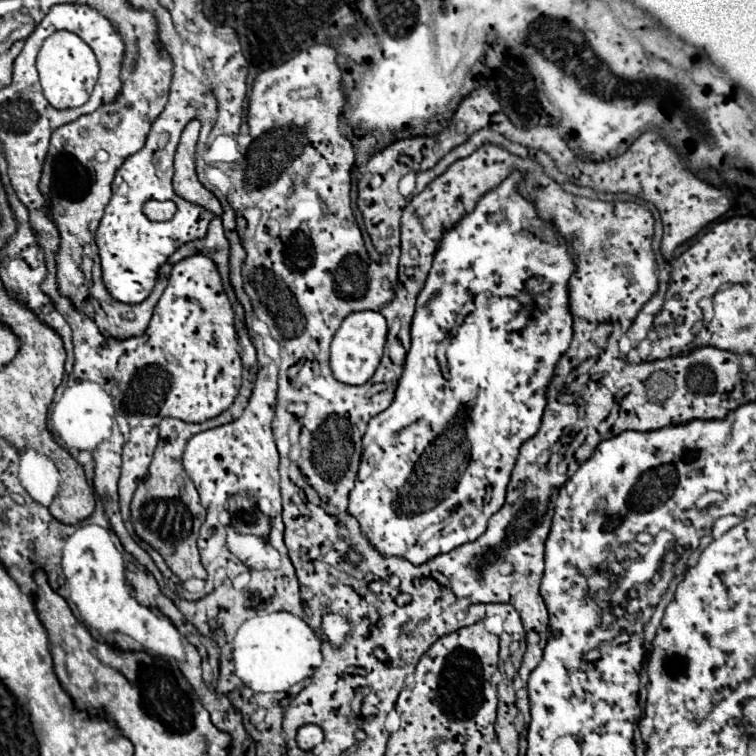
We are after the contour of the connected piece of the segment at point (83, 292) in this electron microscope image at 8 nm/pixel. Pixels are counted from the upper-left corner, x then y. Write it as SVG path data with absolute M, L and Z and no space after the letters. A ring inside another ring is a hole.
M103 106L93 114L85 114L75 122L69 122L53 132L49 154L45 158L43 174L41 174L41 192L49 200L53 222L57 224L61 234L61 248L57 252L59 292L67 296L79 312L89 316L97 324L103 336L113 336L123 340L145 332L151 320L153 308L159 302L163 290L167 288L167 276L159 274L159 280L151 296L139 306L117 302L103 284L101 262L99 262L99 252L97 252L93 232L99 228L99 222L105 214L105 206L111 200L111 182L117 172L115 154L107 154L107 150L103 150L103 142L107 142L107 134L115 130L115 128L107 128L101 122L101 114L107 114L107 112L115 114L115 110L107 110ZM101 150L105 152L103 158L99 156Z

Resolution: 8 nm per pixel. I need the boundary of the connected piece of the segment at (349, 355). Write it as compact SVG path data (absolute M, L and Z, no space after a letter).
M353 312L353 314L349 314L343 320L341 328L337 330L337 334L331 342L333 376L339 382L345 382L345 384L351 384L351 386L365 384L373 376L375 368L379 366L387 332L388 326L385 324L385 318L381 316L381 312Z

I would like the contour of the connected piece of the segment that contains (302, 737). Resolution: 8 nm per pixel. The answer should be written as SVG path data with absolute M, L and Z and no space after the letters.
M315 724L301 726L297 732L297 744L301 750L313 750L317 744L323 742L323 730Z

